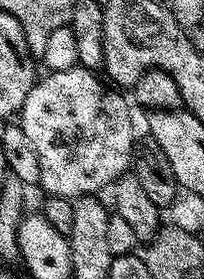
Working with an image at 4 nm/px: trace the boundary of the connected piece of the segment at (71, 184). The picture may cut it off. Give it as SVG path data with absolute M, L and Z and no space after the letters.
M79 65L68 68L65 71L53 71L45 74L34 86L30 89L30 93L26 97L26 101L23 105L23 110L19 112L18 122L21 127L26 129L27 136L30 137L30 141L34 143L34 153L38 153L38 165L40 166L40 182L41 188L45 187L48 190L47 194L52 197L79 197L82 195L90 195L99 192L99 187L104 187L111 184L113 181L119 179L129 170L130 164L133 162L133 146L134 146L134 134L132 135L132 115L128 112L130 103L127 98L124 99L119 90L111 89L107 91L98 80L95 79L93 72L87 67L81 67Z

